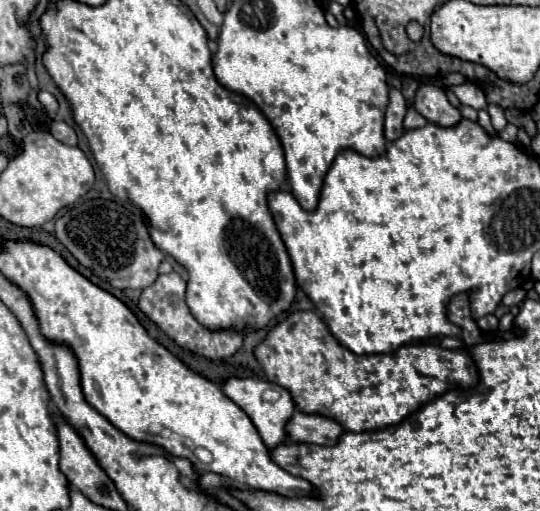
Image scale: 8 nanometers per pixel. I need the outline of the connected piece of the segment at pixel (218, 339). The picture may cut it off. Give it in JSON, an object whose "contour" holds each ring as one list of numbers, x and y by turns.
{"contour":[[168,273,168,275,160,275,156,279,156,283,152,283,152,287,146,287,140,295,138,307,140,311,154,321,170,339,174,339,182,349,188,349,196,355,202,355,206,359,226,359,232,357,238,347,242,345,244,339,244,331,206,331,190,313,186,301,184,301,184,293,186,293,186,281,182,277,178,277,178,273]]}

